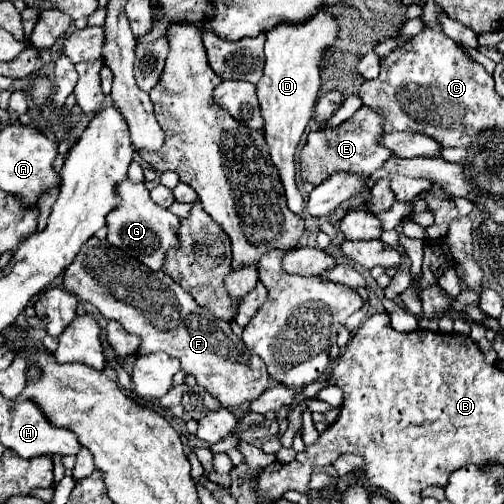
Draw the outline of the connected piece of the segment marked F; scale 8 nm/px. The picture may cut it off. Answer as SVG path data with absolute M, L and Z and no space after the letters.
M91 237L81 247L77 259L63 275L63 287L95 305L105 319L119 321L127 333L139 335L143 341L139 355L165 351L171 357L177 357L181 369L187 375L193 375L197 385L209 391L221 407L229 411L249 411L249 403L267 389L269 373L265 363L233 335L227 321L217 319L199 307L169 275L149 271L149 267L127 257L107 239L101 241Z

